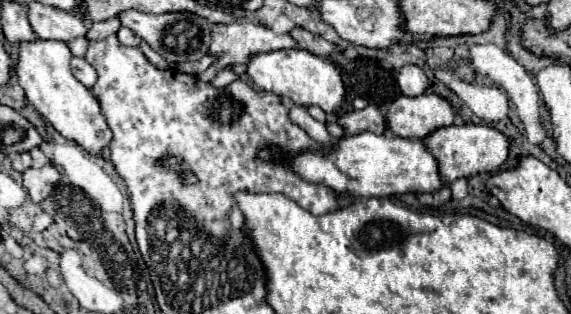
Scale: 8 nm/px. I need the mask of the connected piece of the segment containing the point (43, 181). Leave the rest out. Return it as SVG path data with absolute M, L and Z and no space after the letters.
M46 164L44 168L28 168L24 172L24 188L28 190L32 202L42 202L46 196L50 196L58 180L60 172L52 164Z

